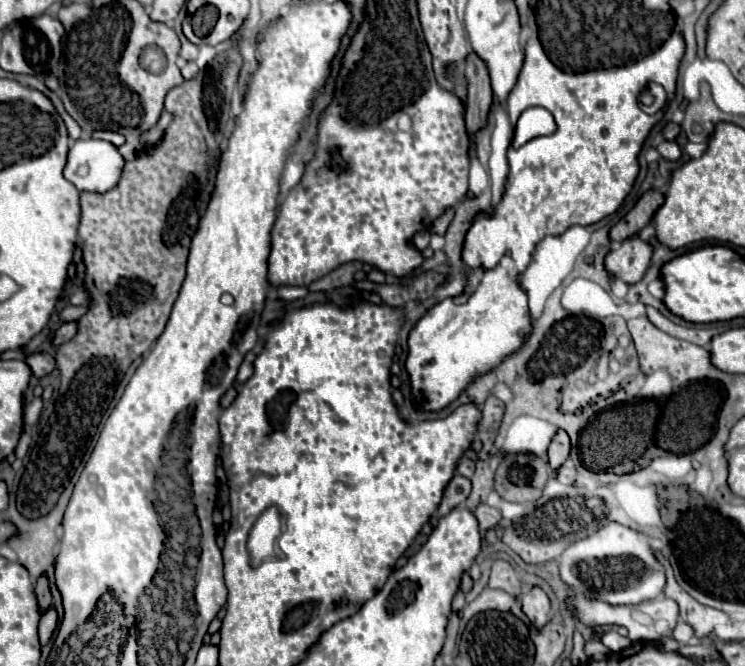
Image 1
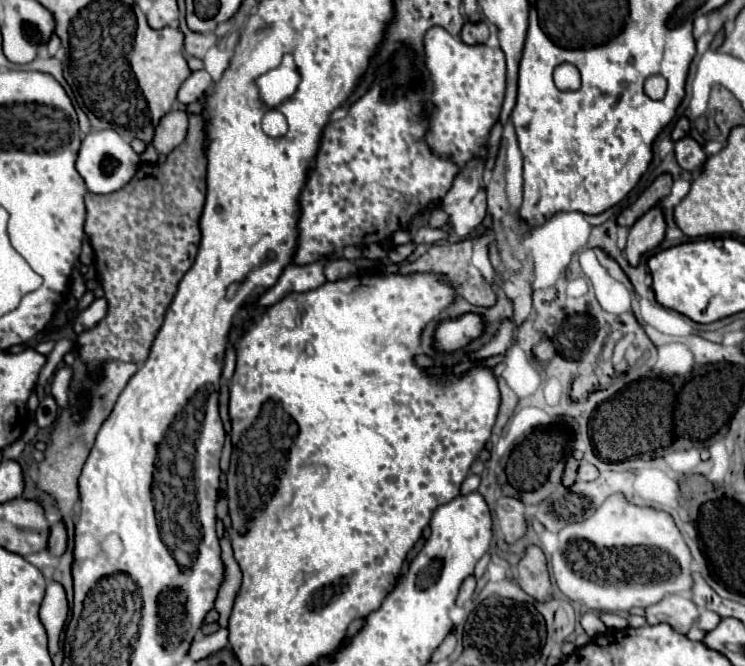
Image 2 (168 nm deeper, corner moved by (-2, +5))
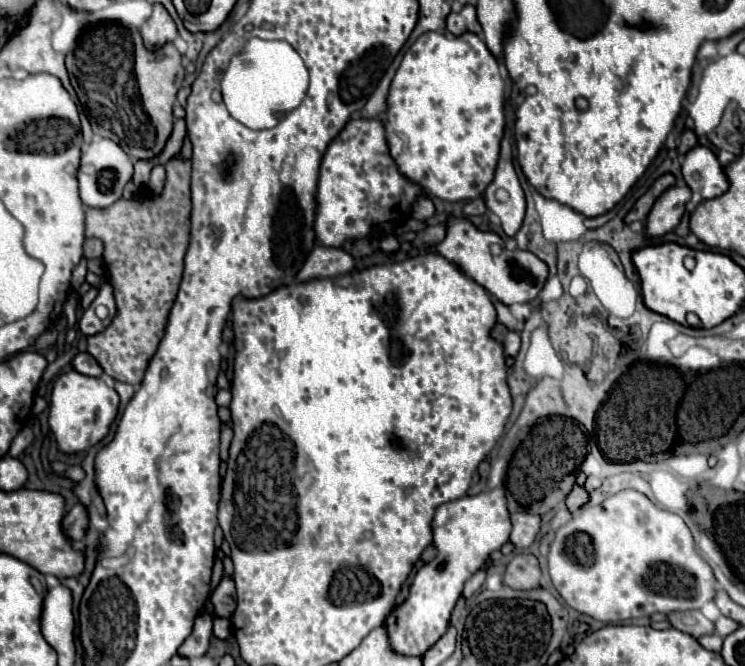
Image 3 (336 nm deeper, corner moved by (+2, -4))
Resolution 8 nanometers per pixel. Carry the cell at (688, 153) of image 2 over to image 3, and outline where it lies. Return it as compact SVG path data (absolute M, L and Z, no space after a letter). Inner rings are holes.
M693 147L683 161L683 177L703 199L715 199L729 189L729 179L717 155L707 147Z

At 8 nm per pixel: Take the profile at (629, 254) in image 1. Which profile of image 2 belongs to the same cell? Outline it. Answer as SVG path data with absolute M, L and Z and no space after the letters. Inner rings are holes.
M655 206L647 214L643 214L629 230L625 258L631 266L639 266L641 258L655 250L665 236L665 220L661 208Z

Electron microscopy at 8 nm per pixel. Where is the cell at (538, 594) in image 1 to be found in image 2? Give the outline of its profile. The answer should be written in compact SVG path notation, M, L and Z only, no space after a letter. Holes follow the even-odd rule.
M537 546L527 548L525 556L517 566L517 584L537 602L545 602L551 594L551 582L547 562Z

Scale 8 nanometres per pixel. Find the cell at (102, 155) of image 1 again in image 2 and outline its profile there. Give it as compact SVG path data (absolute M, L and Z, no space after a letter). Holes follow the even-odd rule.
M99 130L99 132L89 132L83 138L75 166L77 166L77 172L81 174L81 178L85 180L85 186L93 194L111 194L133 178L133 174L139 166L139 154L117 132Z

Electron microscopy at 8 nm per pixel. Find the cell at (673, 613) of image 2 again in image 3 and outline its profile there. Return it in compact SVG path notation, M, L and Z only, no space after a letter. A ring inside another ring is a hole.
M675 611L669 615L669 623L693 637L711 635L715 631L715 623L709 621L701 611Z

